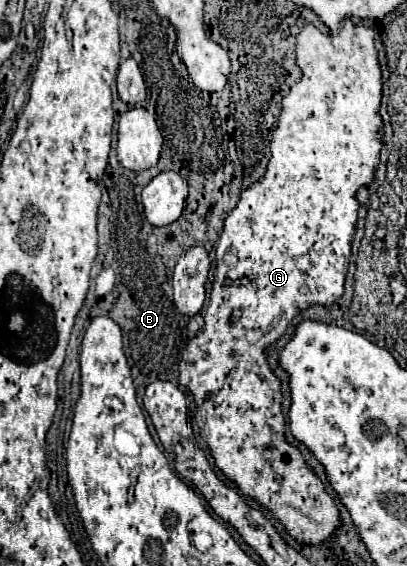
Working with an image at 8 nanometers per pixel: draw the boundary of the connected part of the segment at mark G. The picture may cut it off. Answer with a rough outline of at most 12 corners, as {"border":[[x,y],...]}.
{"border":[[306,24],[180,386],[298,542],[340,512],[268,348],[344,294],[382,150],[376,28]]}

